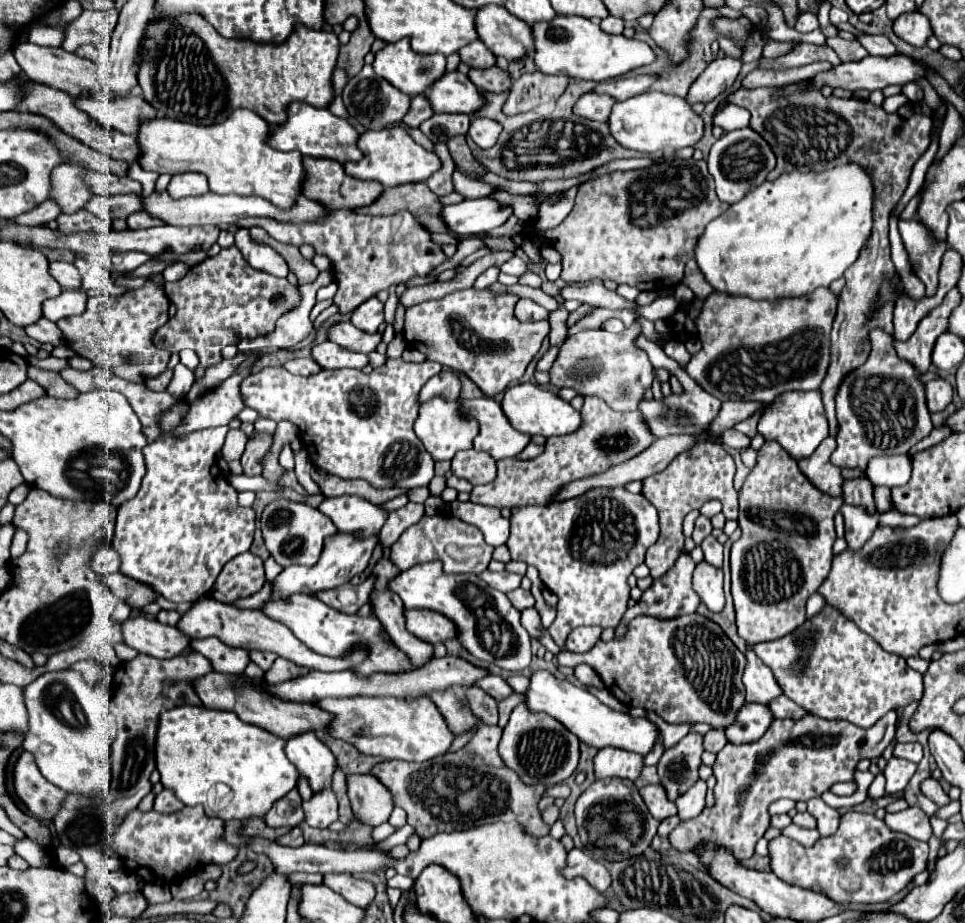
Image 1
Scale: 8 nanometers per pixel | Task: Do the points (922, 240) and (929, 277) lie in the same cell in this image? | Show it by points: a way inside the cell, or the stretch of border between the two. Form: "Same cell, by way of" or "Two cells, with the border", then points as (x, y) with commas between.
Same cell, by way of (918, 268)

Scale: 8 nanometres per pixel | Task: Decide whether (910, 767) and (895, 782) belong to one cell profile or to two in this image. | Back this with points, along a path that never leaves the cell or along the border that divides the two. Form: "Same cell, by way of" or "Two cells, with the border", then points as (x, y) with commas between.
Same cell, by way of (897, 785)

